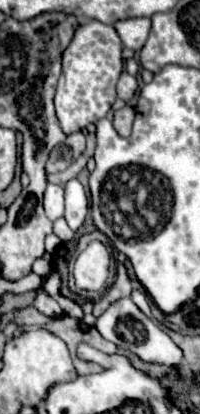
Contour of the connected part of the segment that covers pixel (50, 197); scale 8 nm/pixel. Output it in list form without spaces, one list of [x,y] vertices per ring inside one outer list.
[[[49,185],[45,189],[45,199],[43,199],[43,205],[45,205],[45,213],[51,221],[63,217],[63,187],[61,185]]]

